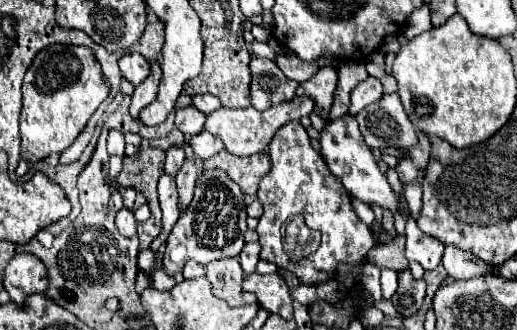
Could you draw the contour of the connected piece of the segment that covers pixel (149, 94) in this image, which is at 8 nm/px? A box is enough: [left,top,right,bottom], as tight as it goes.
[130,61,162,119]

